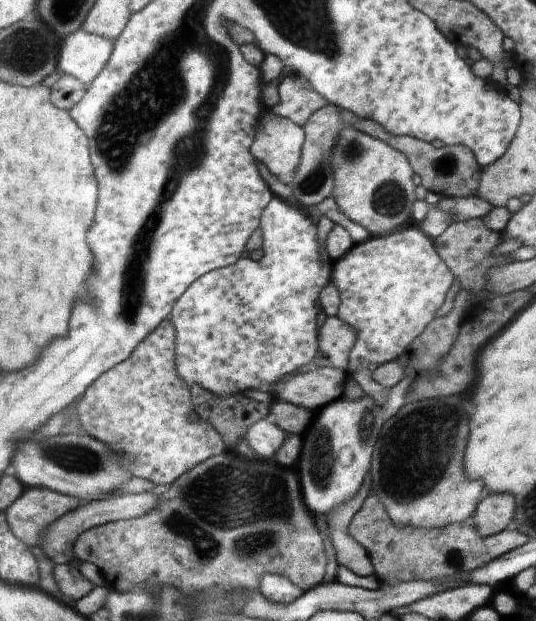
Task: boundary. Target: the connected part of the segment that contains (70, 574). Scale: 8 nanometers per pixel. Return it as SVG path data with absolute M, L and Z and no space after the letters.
M56 564L53 574L60 595L71 603L76 603L77 600L82 599L95 586L82 575L78 567L71 564Z

